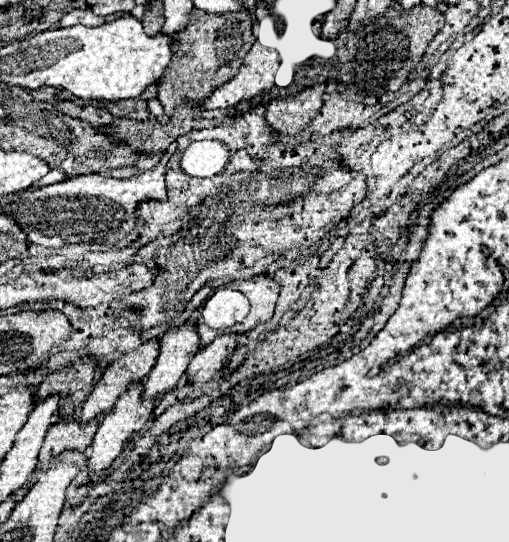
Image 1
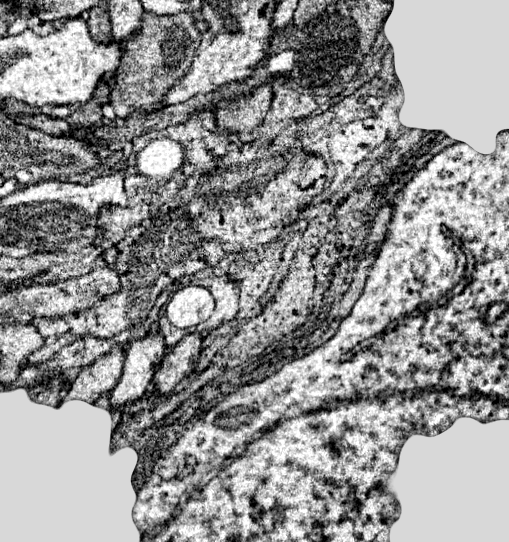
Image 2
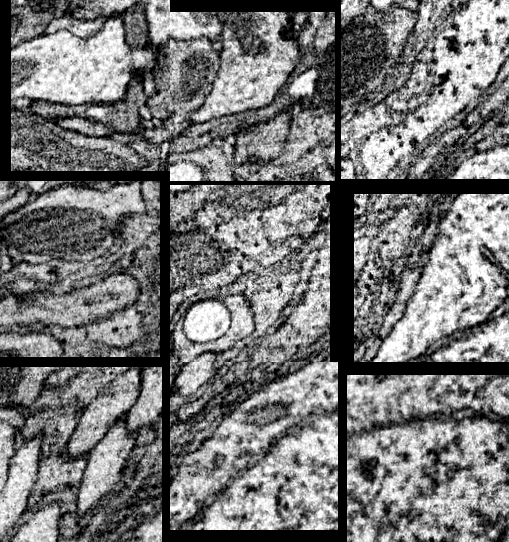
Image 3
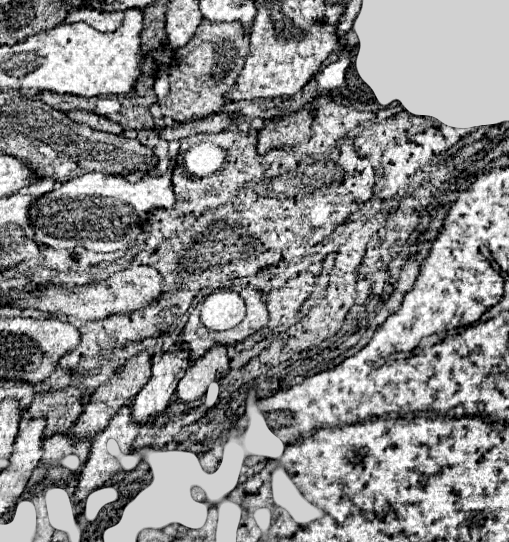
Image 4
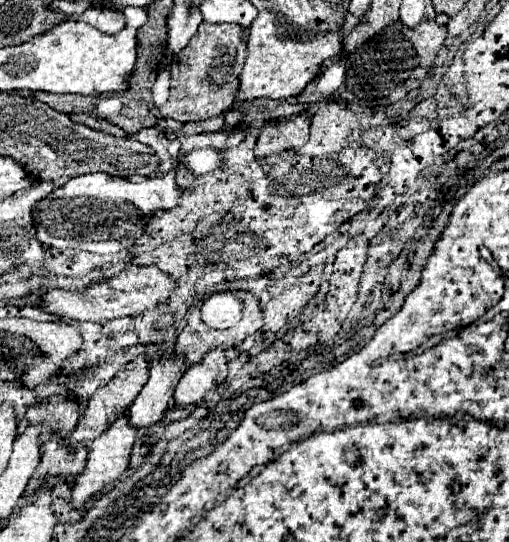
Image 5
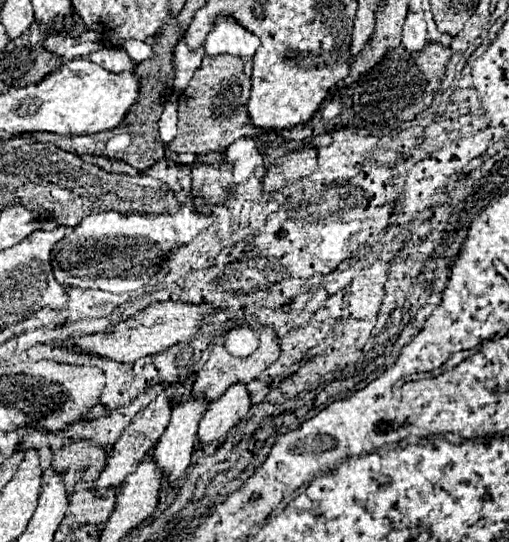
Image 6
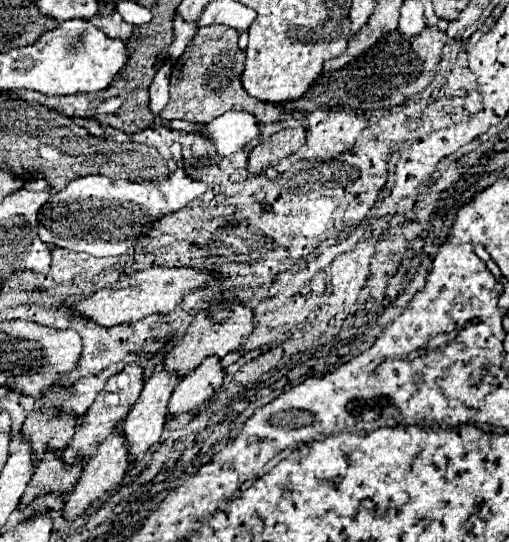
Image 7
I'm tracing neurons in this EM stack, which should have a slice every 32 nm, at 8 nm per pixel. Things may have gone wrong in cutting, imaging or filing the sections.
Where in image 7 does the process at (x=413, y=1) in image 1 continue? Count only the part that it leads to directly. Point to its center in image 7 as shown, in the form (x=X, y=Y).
(x=412, y=13)

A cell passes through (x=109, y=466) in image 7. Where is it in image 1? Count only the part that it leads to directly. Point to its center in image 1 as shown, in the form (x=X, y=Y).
(x=131, y=413)

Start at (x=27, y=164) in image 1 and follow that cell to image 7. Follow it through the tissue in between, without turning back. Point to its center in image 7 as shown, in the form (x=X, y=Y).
(x=0, y=182)

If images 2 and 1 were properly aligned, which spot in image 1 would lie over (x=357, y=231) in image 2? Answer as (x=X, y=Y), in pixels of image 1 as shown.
(x=396, y=245)

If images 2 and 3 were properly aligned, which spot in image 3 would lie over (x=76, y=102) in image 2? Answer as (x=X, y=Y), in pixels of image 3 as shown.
(x=112, y=102)

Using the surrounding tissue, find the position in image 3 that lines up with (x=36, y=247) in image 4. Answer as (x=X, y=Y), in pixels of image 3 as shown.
(x=14, y=263)

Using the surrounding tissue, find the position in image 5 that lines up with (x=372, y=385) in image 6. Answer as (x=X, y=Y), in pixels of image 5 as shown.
(x=348, y=363)

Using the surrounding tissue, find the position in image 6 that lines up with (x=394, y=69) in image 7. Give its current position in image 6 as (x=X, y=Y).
(x=400, y=89)

